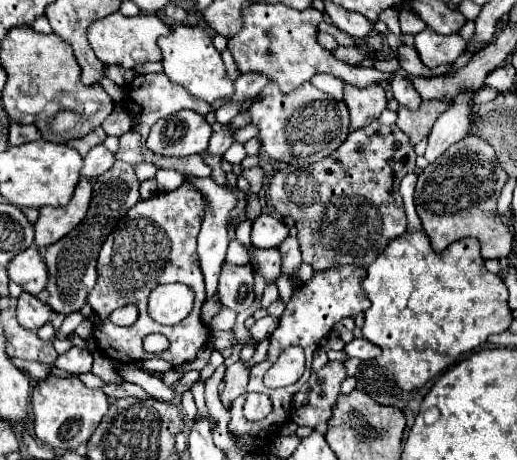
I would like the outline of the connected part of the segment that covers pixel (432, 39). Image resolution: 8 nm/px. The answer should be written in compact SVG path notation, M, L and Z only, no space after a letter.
M425 28L415 36L415 50L425 66L435 68L439 64L451 64L465 52L467 42L459 36L441 36L431 28Z

